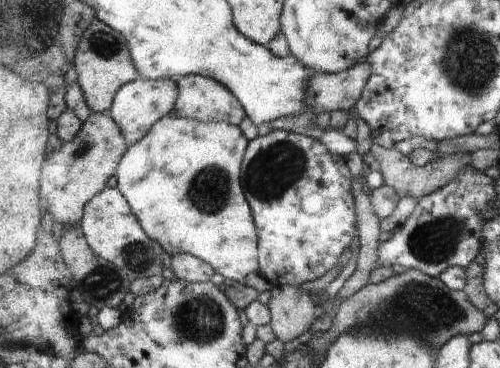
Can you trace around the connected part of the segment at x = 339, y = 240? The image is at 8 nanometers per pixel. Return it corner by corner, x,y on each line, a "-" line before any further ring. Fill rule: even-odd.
273,130
258,136
245,151
241,163
241,187
250,206
258,234
259,271
274,289
302,286
322,277
350,245
356,233
354,201
350,193
350,173
344,159
328,146
303,134

